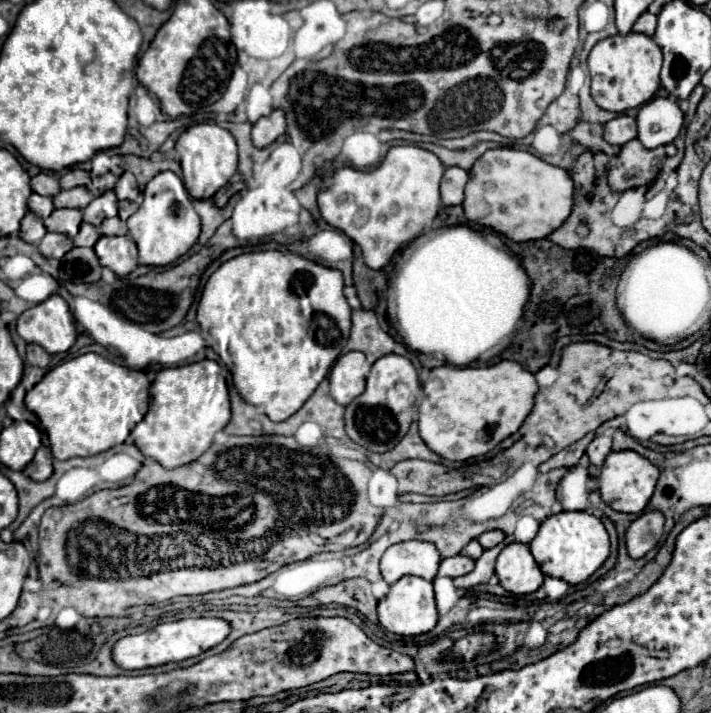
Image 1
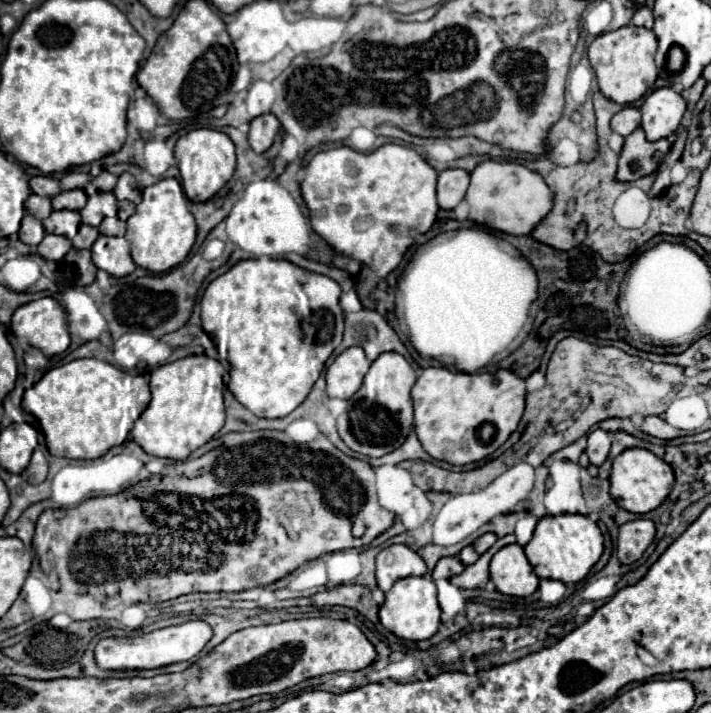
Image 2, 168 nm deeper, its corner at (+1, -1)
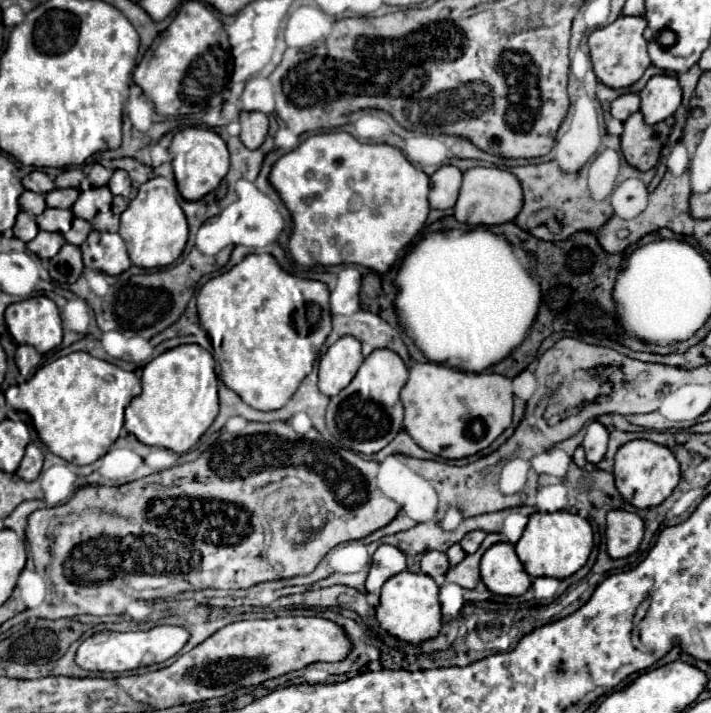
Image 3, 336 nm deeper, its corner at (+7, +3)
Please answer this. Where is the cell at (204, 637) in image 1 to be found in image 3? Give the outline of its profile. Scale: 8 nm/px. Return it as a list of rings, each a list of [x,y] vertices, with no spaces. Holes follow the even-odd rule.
[[[159,625],[149,631],[135,631],[135,633],[95,633],[89,639],[85,639],[77,649],[77,665],[87,671],[109,671],[109,673],[121,673],[131,671],[141,665],[153,665],[161,663],[173,655],[177,655],[183,645],[189,641],[189,631],[185,627],[177,625]]]

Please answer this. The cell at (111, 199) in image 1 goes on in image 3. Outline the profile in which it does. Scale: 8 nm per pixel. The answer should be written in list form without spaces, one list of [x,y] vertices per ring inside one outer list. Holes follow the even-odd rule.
[[[107,186],[90,188],[83,191],[77,203],[71,207],[75,217],[91,221],[95,213],[108,212],[112,207],[113,195]]]

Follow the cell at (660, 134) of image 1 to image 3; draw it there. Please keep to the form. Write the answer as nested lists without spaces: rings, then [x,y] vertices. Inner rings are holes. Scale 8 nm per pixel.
[[[655,75],[639,93],[645,123],[655,125],[673,117],[681,105],[681,87],[673,75]]]

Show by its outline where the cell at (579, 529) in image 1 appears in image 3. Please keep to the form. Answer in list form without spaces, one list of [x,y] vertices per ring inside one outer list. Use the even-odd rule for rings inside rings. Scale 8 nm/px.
[[[555,511],[555,513],[533,513],[525,527],[523,537],[515,545],[525,571],[531,577],[555,577],[565,579],[577,573],[589,559],[593,549],[593,531],[587,519],[573,515],[569,511]]]

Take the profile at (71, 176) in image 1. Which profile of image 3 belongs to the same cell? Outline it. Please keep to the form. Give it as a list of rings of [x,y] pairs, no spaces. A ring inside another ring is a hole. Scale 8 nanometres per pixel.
[[[65,169],[63,173],[59,173],[55,177],[55,186],[56,188],[75,188],[79,189],[81,183],[87,179],[81,169]]]

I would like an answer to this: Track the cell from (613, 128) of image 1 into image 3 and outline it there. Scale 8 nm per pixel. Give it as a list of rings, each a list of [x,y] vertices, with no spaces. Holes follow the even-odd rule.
[[[625,93],[611,103],[611,115],[619,121],[625,121],[635,111],[639,111],[639,95],[635,93]]]

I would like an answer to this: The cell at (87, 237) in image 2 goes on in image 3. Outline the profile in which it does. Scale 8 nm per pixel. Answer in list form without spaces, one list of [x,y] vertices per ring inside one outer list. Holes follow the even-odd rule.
[[[73,219],[73,227],[71,227],[71,231],[65,233],[65,239],[71,245],[81,245],[87,239],[87,235],[91,233],[91,229],[93,227],[91,227],[89,221],[85,221],[85,219]]]

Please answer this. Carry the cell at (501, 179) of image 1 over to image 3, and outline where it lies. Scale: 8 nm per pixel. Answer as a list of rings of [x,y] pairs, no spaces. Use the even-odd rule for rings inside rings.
[[[473,167],[463,173],[463,185],[455,203],[455,219],[467,225],[501,225],[515,221],[523,209],[523,187],[521,181],[499,167]]]

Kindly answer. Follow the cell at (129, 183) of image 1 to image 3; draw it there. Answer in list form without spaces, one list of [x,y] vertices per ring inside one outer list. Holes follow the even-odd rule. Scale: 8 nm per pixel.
[[[115,171],[107,187],[111,189],[111,193],[113,193],[113,195],[121,195],[121,197],[127,197],[127,199],[129,199],[129,197],[131,197],[131,193],[133,193],[131,179],[129,179],[127,171]]]

